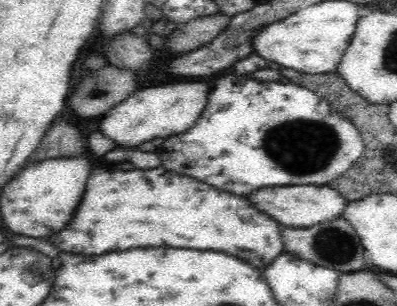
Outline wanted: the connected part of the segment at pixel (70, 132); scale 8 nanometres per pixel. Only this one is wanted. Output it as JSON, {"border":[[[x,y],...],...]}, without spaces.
{"border":[[[54,118],[50,128],[44,132],[40,148],[32,154],[34,160],[28,162],[42,162],[50,158],[74,158],[86,150],[84,138],[78,128],[66,124],[60,118]]]}

